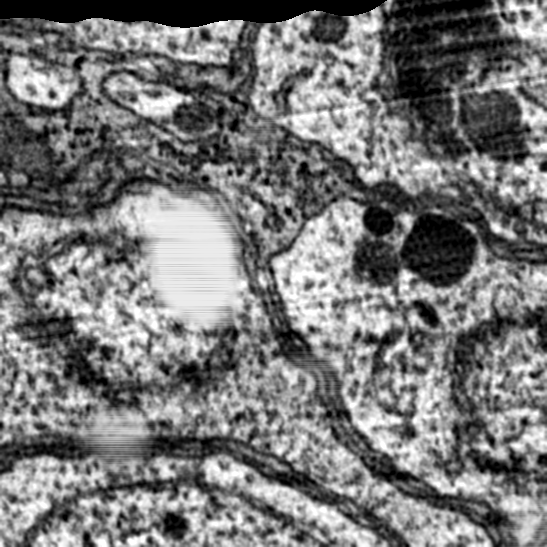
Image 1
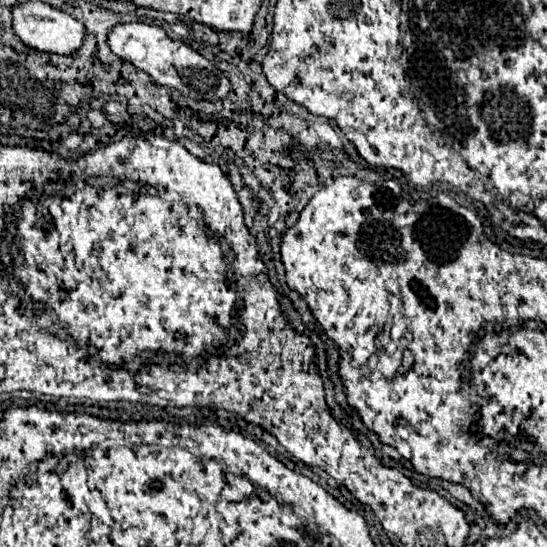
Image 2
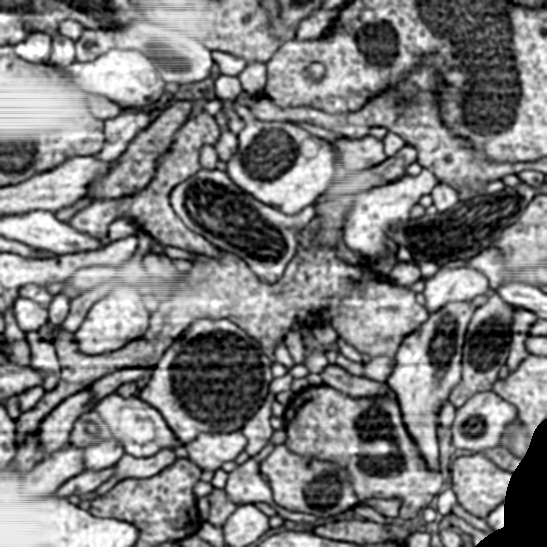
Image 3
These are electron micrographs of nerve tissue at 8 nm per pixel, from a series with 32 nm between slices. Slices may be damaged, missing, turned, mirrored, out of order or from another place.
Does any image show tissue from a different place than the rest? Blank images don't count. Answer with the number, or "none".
3

